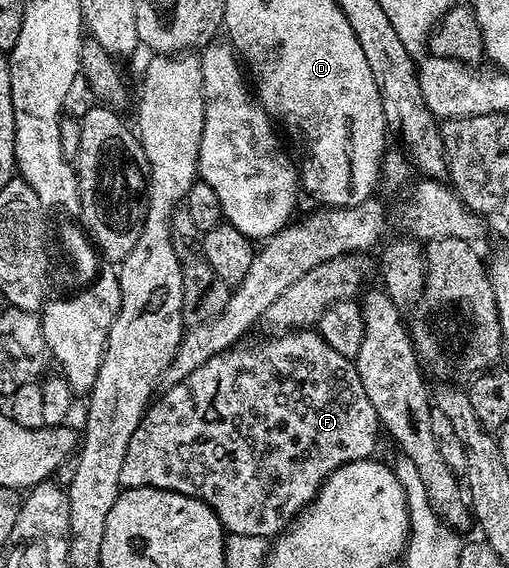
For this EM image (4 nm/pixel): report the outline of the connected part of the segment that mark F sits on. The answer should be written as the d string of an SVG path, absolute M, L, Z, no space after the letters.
M313 328L282 331L270 336L274 337L268 338L267 341L254 341L251 345L238 343L233 348L226 349L212 359L208 359L208 363L196 367L196 371L192 371L188 379L169 386L165 390L166 394L162 398L159 396L147 408L124 455L121 484L125 488L167 489L173 493L198 497L205 505L214 509L227 534L273 539L278 534L286 532L286 526L313 501L318 489L332 475L332 471L336 471L341 465L347 465L353 461L365 461L375 456L374 448L378 445L380 426L376 407L372 407L372 399L368 399L368 391L364 391L364 383L360 383L357 364L351 358L334 350Z

